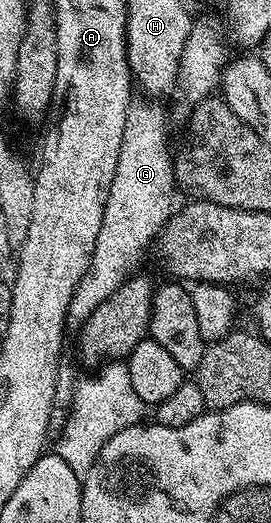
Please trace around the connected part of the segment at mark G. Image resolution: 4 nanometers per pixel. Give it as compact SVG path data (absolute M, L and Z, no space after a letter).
M131 101L124 120L124 140L120 140L116 176L112 176L104 220L100 224L100 236L96 236L90 267L84 272L80 284L76 284L70 301L68 318L71 323L85 322L92 311L104 304L104 300L131 277L138 257L148 250L175 209L174 190L172 150L166 147L166 122L152 103Z

